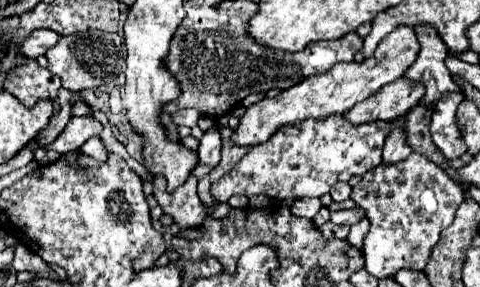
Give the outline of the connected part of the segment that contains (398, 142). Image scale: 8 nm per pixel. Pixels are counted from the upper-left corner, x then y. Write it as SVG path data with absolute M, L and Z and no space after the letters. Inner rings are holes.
M395 118L391 122L391 132L387 136L387 142L383 146L383 162L399 162L405 160L411 154L411 146L407 144L407 136L405 136L405 118Z

